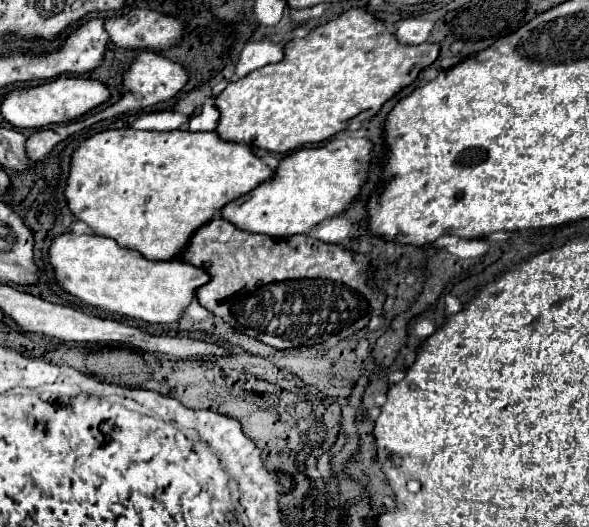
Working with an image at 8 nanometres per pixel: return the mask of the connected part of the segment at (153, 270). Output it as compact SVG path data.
M65 232L55 236L49 246L47 260L55 272L57 284L71 296L105 312L151 324L171 324L179 320L183 308L195 298L195 288L209 280L201 268L187 262L153 262L135 250L117 246L111 238L93 234L79 236L75 232Z

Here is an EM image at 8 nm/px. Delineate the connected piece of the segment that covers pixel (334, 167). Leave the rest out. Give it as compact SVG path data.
M337 136L327 144L303 146L287 154L271 180L257 184L245 196L225 204L221 218L247 232L263 232L267 236L293 236L307 234L315 224L333 218L357 196L367 170L371 142L355 136Z

